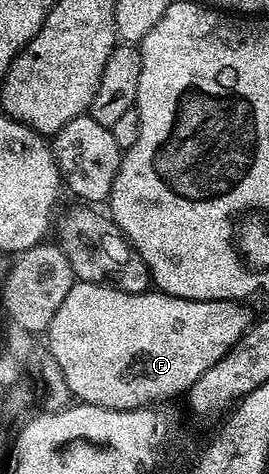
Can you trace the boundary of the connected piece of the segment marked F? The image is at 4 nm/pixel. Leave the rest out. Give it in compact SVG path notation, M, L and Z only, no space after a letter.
M78 280L56 308L44 338L50 341L48 351L60 364L67 388L79 403L109 410L140 410L158 403L160 398L185 395L212 364L242 340L252 325L252 317L242 306L238 300L184 300L154 288L145 294L133 294Z

